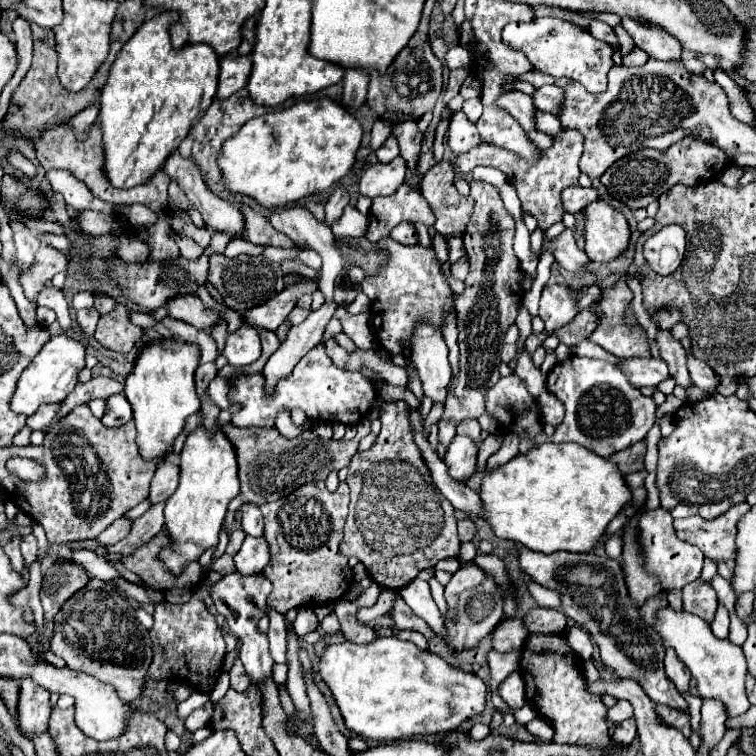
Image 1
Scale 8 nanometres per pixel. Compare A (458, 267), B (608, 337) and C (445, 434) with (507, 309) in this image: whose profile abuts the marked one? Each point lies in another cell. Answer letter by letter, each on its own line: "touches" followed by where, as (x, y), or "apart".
A: touches (469, 267)
B: apart
C: touches (450, 419)

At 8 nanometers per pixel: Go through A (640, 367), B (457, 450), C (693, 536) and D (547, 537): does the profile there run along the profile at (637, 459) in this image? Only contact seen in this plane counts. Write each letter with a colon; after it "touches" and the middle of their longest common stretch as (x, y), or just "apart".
A: apart
B: apart
C: apart
D: touches (615, 465)

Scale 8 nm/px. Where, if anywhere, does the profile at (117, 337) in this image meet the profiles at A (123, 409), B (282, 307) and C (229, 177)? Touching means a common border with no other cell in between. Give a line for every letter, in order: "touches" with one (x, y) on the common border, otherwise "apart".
A: apart
B: apart
C: apart

